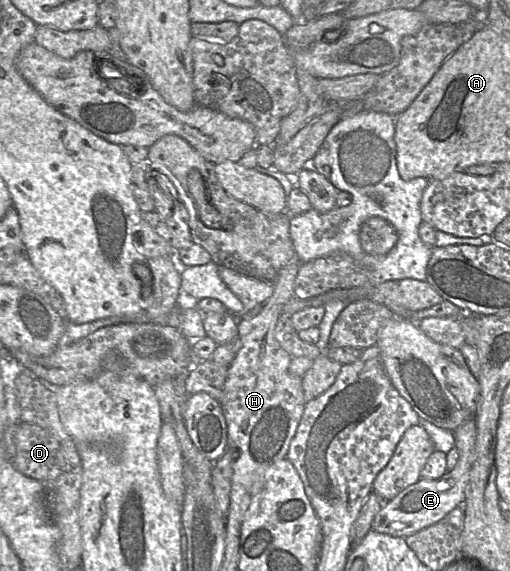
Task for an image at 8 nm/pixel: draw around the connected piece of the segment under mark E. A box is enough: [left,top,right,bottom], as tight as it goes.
[371,417,476,537]

